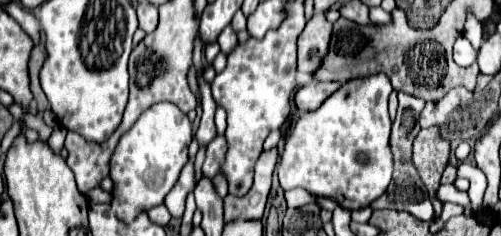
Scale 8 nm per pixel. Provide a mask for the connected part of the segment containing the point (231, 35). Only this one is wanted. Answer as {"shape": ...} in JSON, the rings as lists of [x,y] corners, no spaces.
{"shape":[[[230,25],[222,29],[222,33],[218,35],[218,43],[220,43],[220,49],[222,49],[226,55],[228,55],[228,53],[232,51],[232,47],[238,43],[236,33],[234,33],[234,29],[232,29]]]}

